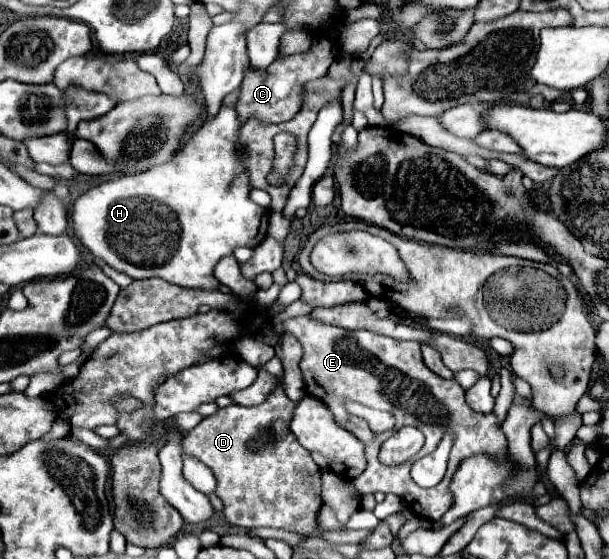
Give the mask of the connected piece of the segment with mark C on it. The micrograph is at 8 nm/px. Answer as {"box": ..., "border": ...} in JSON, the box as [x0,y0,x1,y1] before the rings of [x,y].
{"box":[236,37,334,125],"border":[[[320,37],[312,43],[308,53],[278,57],[266,71],[252,71],[250,67],[246,67],[244,81],[240,87],[240,97],[236,103],[236,113],[240,123],[246,123],[248,119],[258,119],[266,125],[290,121],[304,103],[302,87],[312,79],[324,77],[332,61],[334,61],[334,43],[328,37]]]}

